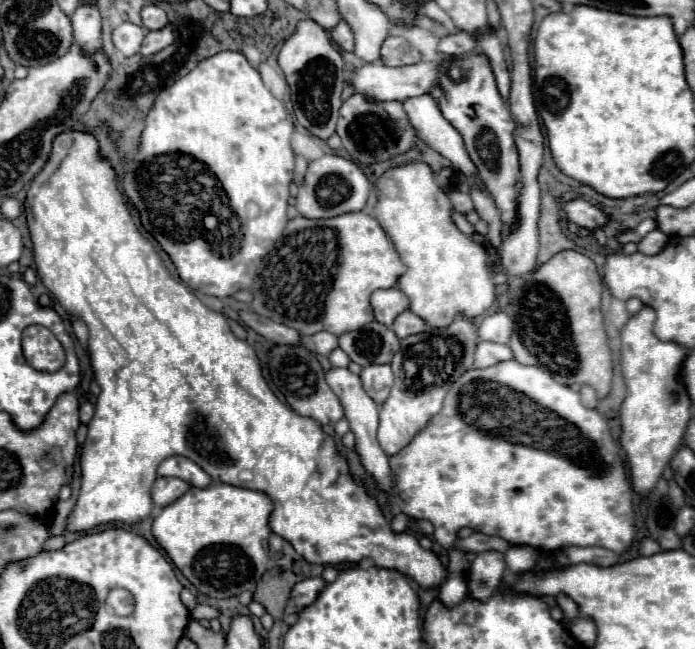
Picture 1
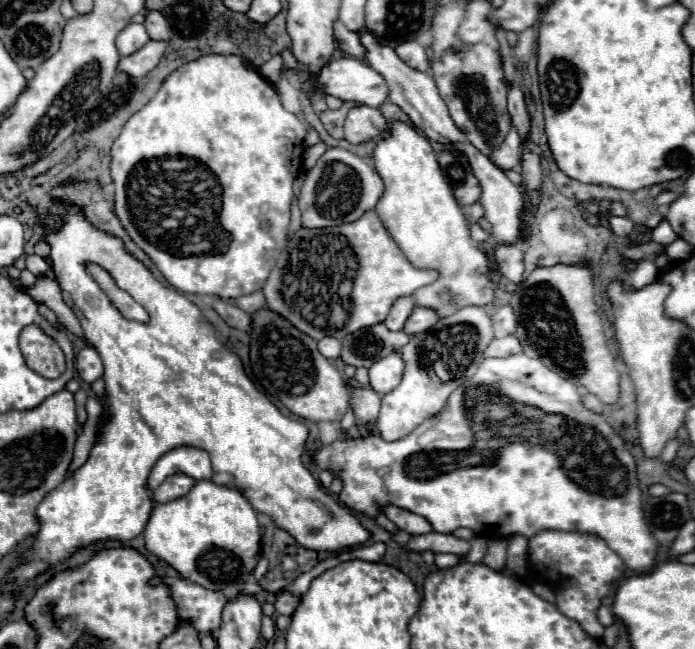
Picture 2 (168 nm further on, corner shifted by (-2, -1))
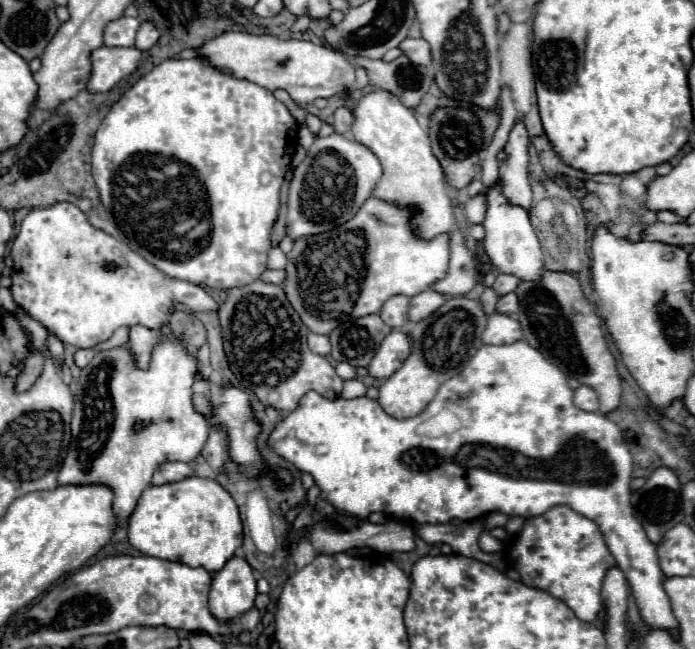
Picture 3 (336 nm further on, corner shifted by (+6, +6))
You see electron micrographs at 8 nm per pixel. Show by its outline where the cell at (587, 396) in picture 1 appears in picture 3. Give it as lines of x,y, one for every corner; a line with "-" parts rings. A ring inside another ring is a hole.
580,386
580,388
574,392
574,404
576,404
580,410
596,412
596,410
598,410
596,392
592,392
592,388
588,388
588,386

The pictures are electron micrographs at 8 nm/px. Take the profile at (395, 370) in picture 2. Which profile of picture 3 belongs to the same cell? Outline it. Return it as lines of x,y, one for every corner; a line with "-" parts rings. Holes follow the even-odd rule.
392,330
380,344
380,350
372,358
372,362
368,364
370,376
380,380
392,376
392,372
396,372
402,366
402,362
410,356
410,352
412,338
402,330

